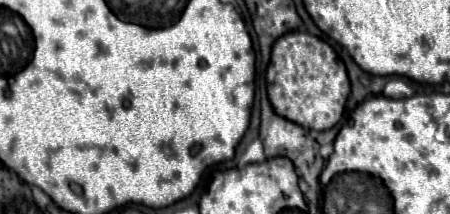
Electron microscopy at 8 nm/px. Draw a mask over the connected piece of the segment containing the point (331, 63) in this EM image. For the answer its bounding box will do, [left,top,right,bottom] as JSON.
[266,32,350,132]

